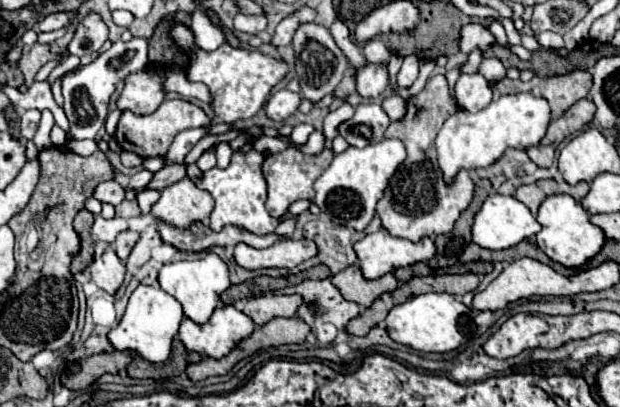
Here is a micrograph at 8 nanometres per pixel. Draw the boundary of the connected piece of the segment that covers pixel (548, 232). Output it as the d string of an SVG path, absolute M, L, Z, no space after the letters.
M555 194L551 198L545 198L543 204L539 206L537 212L537 222L543 226L541 232L535 236L537 246L553 260L559 262L567 268L577 268L583 266L589 258L593 258L603 242L603 230L599 230L599 226L589 222L589 214L583 210L583 206L579 202L575 202L571 196L567 194Z

